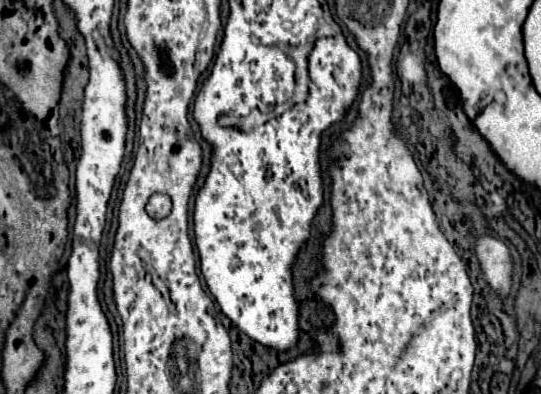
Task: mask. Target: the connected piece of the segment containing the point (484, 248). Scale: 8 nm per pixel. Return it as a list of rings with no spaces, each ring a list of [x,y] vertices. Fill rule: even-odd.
[[[486,235],[480,241],[476,241],[476,255],[480,259],[480,267],[488,285],[496,293],[506,297],[510,291],[510,273],[512,273],[508,247],[500,239]]]

